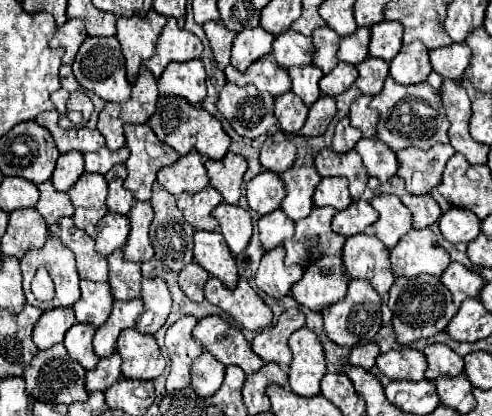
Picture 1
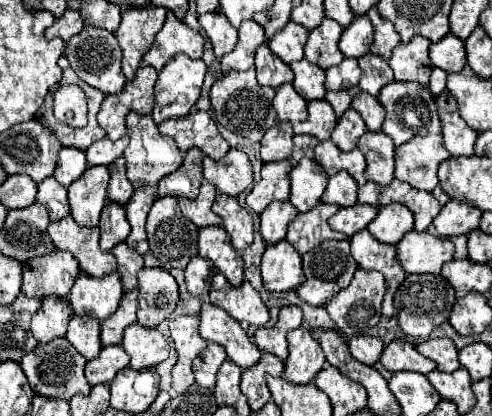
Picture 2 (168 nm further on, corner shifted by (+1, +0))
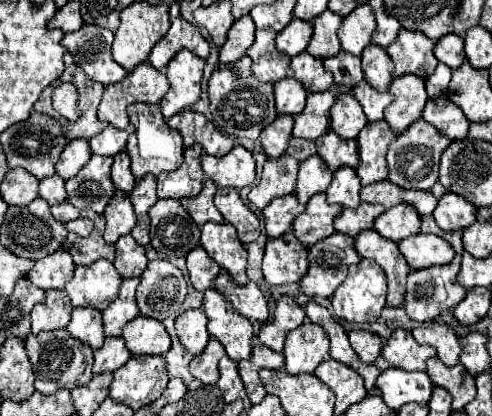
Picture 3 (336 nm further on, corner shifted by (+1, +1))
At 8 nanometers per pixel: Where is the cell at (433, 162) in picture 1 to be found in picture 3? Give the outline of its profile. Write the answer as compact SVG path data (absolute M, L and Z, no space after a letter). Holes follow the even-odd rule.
M415 121L403 137L397 137L387 151L387 163L389 163L389 181L403 187L403 189L423 189L429 191L437 183L437 171L439 171L439 157L441 153L451 145L447 137L443 137L431 123L427 121Z

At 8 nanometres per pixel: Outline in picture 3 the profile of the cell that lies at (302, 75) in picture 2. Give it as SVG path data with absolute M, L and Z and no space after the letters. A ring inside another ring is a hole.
M301 53L291 59L291 67L295 71L295 79L303 83L309 93L321 93L333 85L333 77L323 69L323 59L319 57Z

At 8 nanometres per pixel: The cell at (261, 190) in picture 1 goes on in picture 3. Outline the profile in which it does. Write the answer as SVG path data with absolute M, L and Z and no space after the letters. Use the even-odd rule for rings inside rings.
M283 155L279 159L267 159L261 181L253 185L249 191L249 201L257 209L263 209L269 205L271 199L293 193L297 167L299 163L291 155Z

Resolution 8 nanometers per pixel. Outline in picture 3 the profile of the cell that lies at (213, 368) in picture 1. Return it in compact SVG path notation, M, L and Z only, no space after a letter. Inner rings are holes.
M215 339L209 341L205 351L191 361L191 375L199 379L203 385L215 385L219 381L219 359L225 355L223 345Z

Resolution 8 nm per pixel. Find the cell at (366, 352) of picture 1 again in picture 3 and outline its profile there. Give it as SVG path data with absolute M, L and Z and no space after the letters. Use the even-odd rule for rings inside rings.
M349 331L349 343L355 349L355 353L359 355L359 359L363 363L375 363L375 359L381 353L383 347L383 339L377 333L369 333L369 331Z

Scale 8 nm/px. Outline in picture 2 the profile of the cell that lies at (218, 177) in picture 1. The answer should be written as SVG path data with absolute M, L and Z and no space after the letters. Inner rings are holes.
M231 148L221 160L203 158L205 178L223 194L237 196L253 182L253 168L245 152Z

